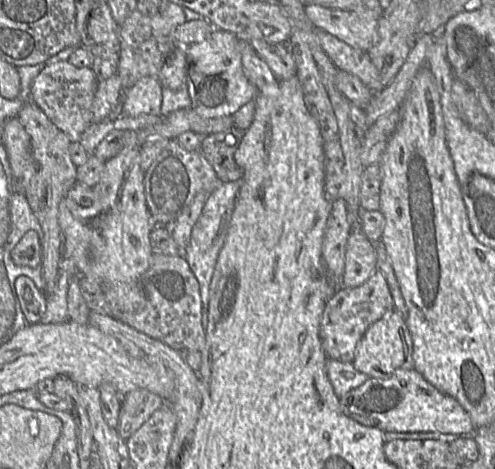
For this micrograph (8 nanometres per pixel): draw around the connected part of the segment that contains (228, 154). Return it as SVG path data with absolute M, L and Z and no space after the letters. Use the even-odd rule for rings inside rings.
M233 127L202 136L198 151L213 167L220 182L233 182L243 177L243 169L234 160L243 135L243 130Z

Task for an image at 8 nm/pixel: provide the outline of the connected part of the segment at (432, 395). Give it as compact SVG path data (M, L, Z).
M415 368L400 370L395 374L386 377L386 378L368 378L368 380L362 385L358 386L355 389L350 390L345 395L339 398L339 403L342 412L352 418L353 420L371 427L376 427L382 430L383 432L440 432L443 434L456 434L459 436L472 435L475 430L475 426L470 418L470 415L467 411L460 405L460 403L453 397L439 391L433 385L431 385Z

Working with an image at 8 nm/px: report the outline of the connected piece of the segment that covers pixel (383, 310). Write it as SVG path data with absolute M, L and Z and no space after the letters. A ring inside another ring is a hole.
M378 269L358 287L338 288L326 302L319 325L319 336L327 358L352 363L356 346L367 329L393 310L389 286Z

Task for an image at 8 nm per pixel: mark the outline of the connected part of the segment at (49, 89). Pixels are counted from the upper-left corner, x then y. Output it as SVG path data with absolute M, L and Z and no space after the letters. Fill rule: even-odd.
M68 61L52 62L46 64L32 80L28 99L71 141L79 141L82 133L92 124L92 106L97 88L98 78L90 67L76 67Z

